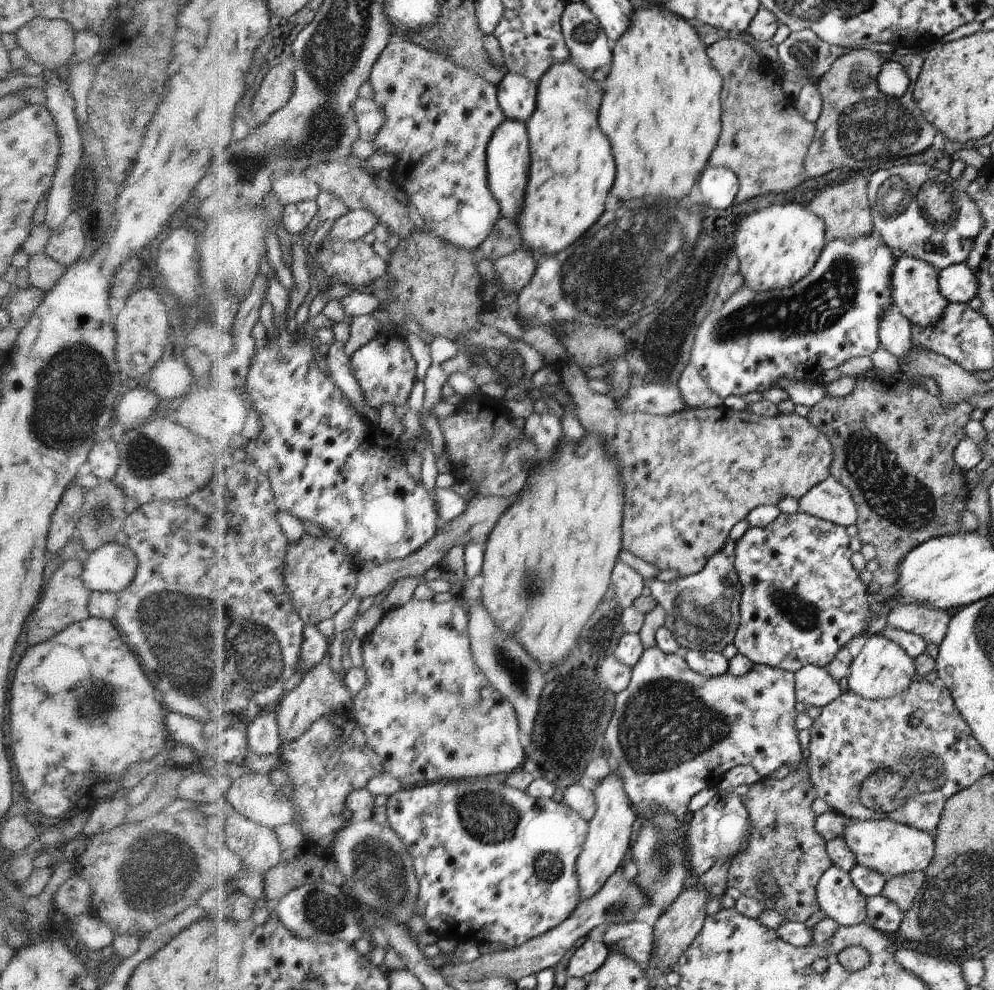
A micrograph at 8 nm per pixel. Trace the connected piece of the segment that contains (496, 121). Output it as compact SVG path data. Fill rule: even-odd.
M398 35L376 63L371 76L375 99L385 110L387 121L380 135L373 140L377 153L394 154L398 164L418 166L401 179L402 188L412 202L426 228L434 228L441 237L465 249L481 249L500 219L500 205L489 188L488 146L493 132L505 122L497 95L497 85L465 64L458 64L450 55L412 43Z

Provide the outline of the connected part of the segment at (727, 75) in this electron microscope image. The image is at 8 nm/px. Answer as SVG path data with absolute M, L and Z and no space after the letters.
M727 37L707 46L713 67L724 78L721 92L721 138L710 156L711 167L734 168L742 180L742 192L736 202L752 196L786 192L808 178L805 156L816 134L816 124L806 120L781 89L778 78L770 72L766 59L749 44Z

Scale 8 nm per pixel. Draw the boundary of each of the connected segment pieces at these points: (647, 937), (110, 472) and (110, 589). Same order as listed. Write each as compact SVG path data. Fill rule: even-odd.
M638 921L615 925L608 931L605 941L610 953L624 953L639 966L645 965L653 954L653 926Z
M113 438L95 442L87 460L92 473L98 478L110 480L121 463L117 442Z
M115 540L91 551L83 558L82 580L90 591L101 593L116 593L124 590L134 580L139 560L134 551L127 545L120 545Z

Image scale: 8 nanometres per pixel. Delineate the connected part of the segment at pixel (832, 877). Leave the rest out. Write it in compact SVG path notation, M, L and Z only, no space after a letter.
M830 867L817 884L817 899L826 917L851 927L866 920L866 897L853 885L847 872Z

